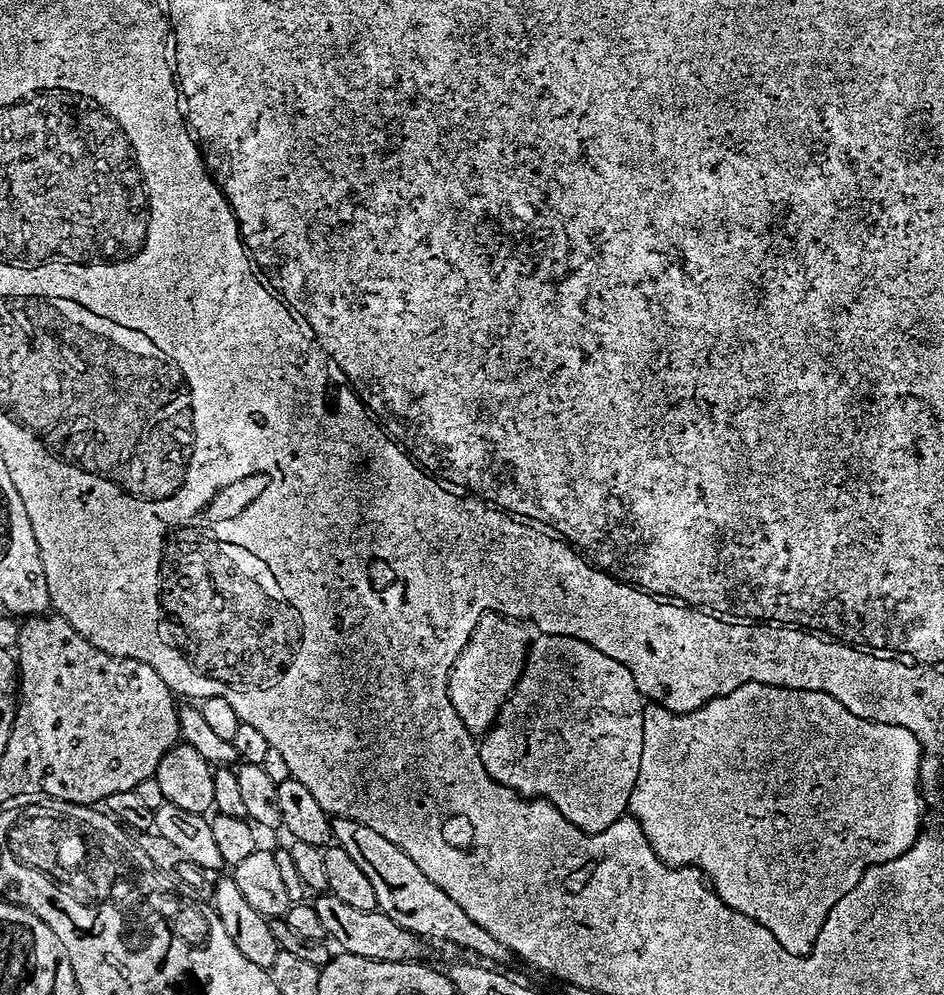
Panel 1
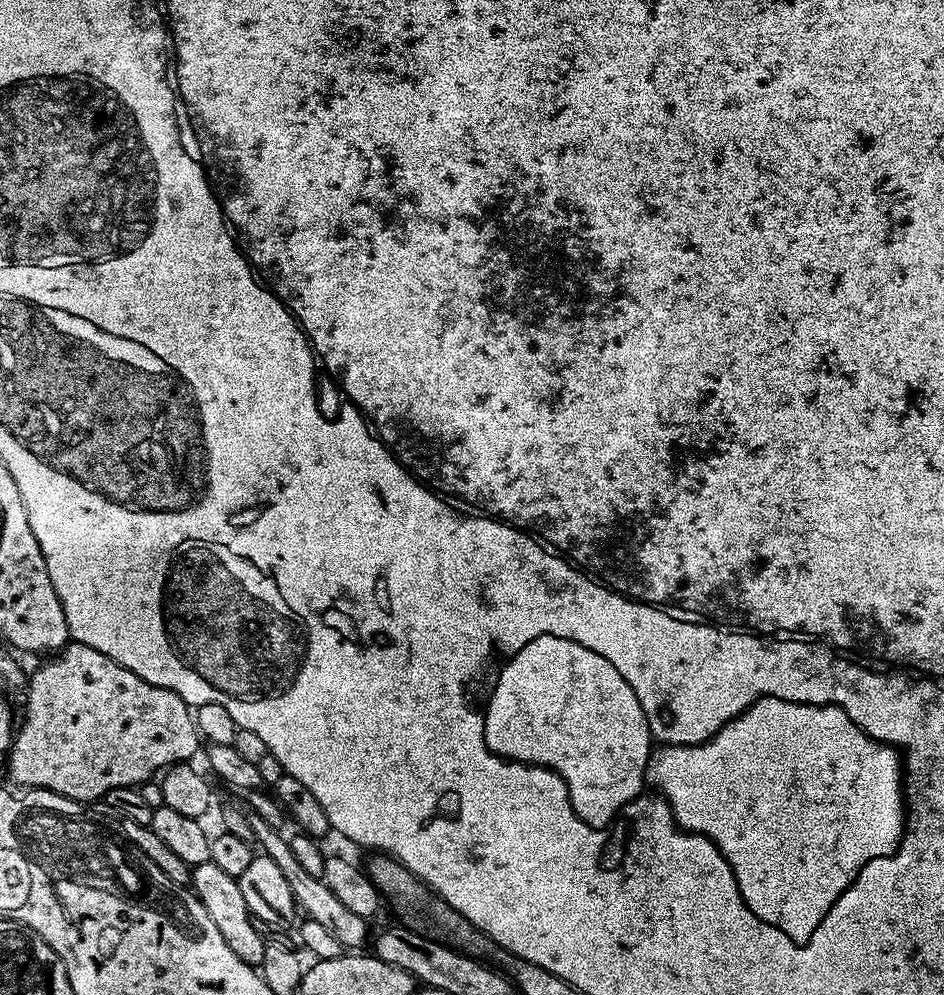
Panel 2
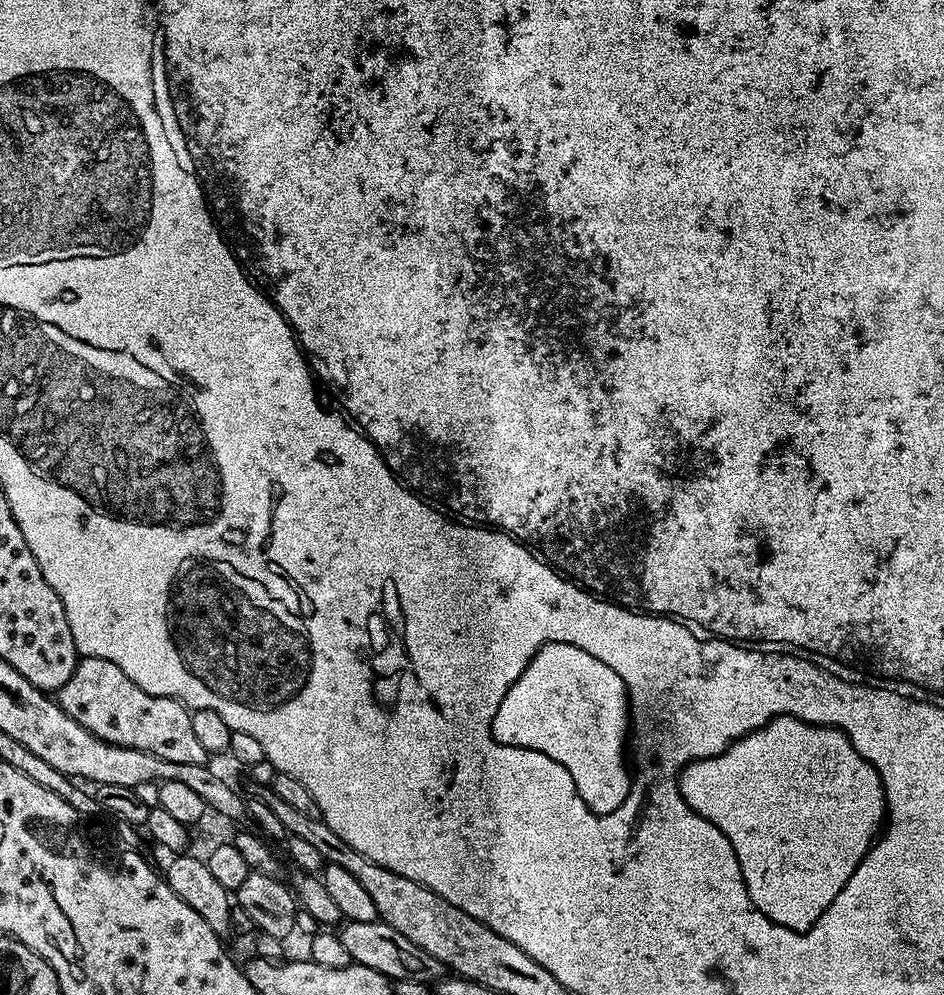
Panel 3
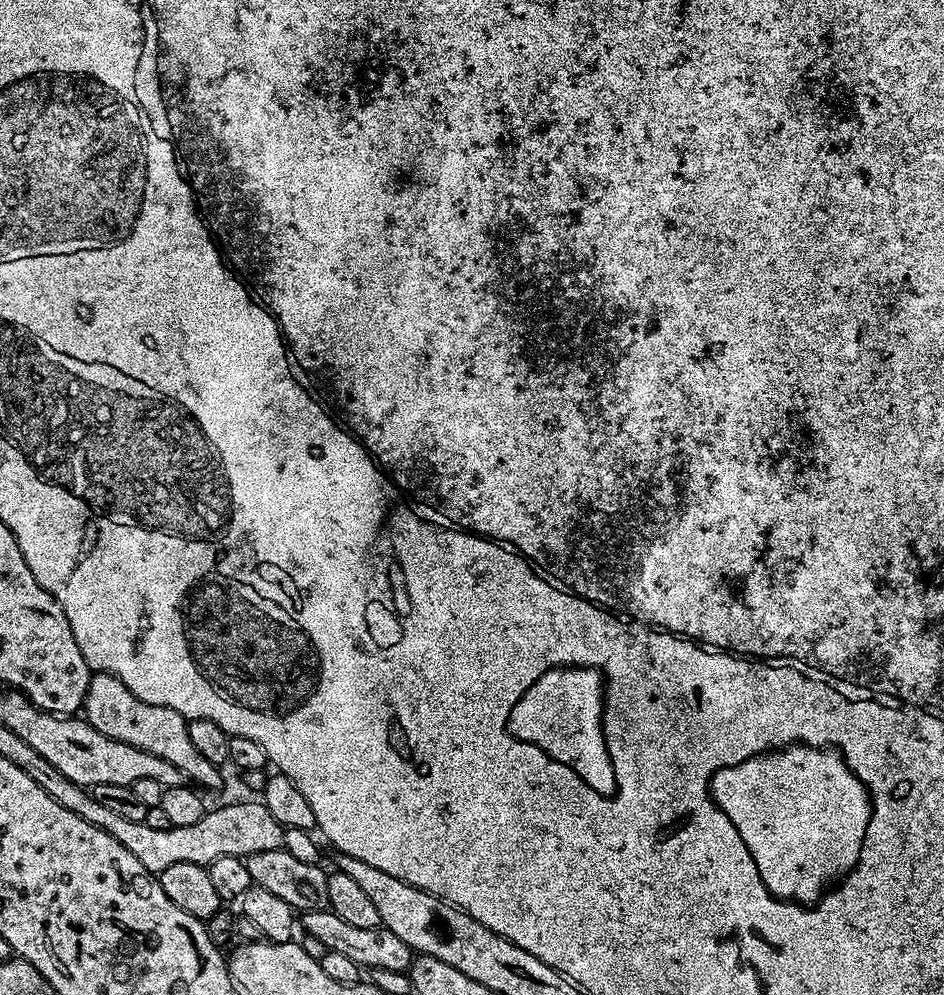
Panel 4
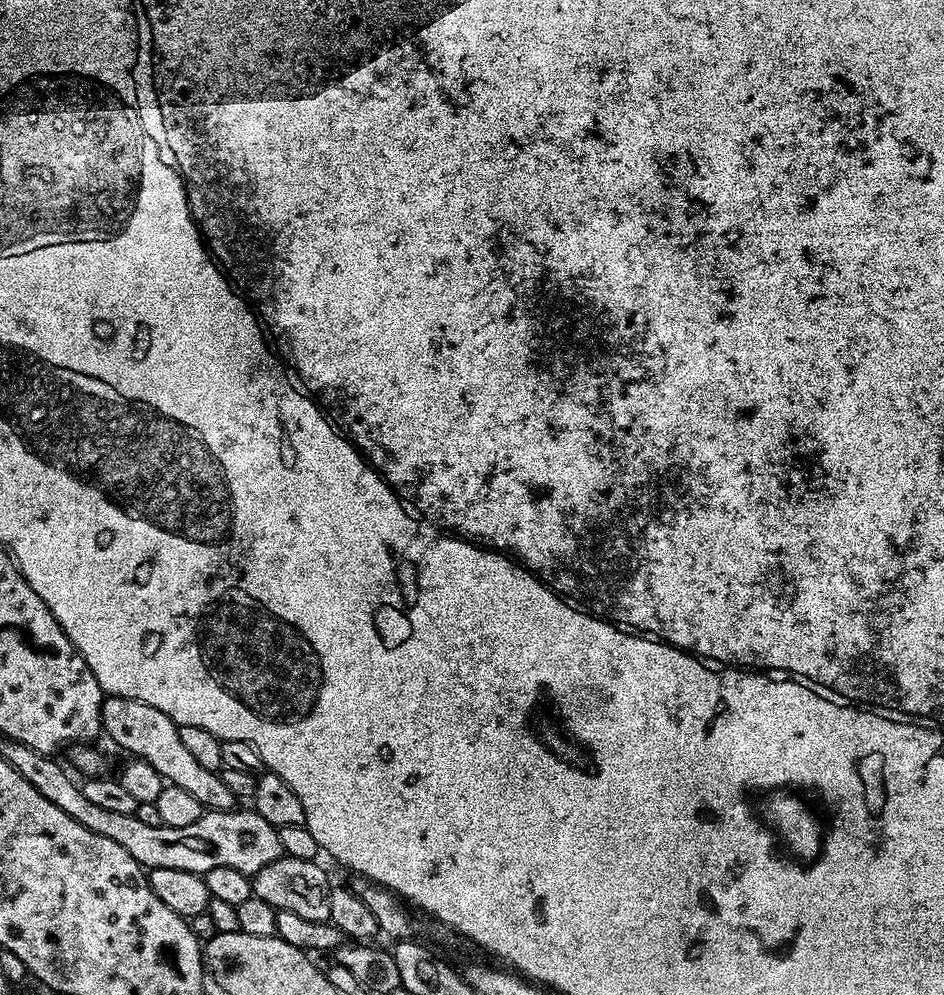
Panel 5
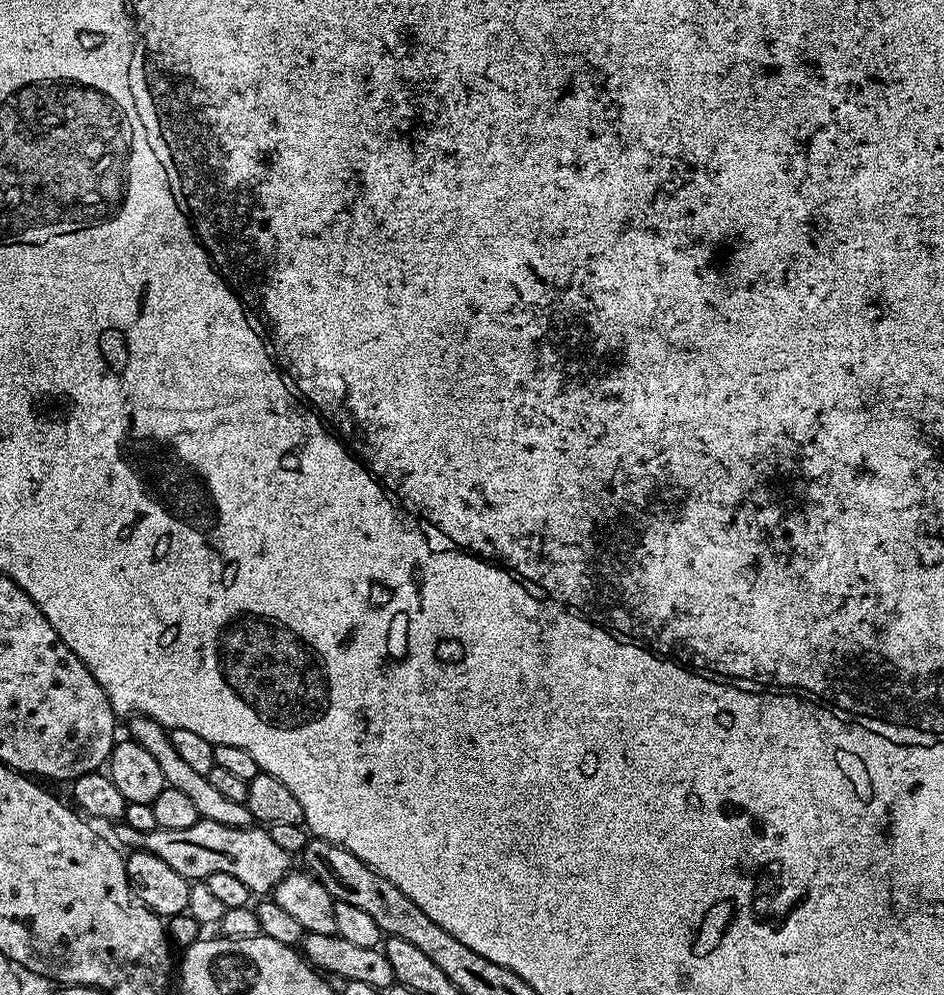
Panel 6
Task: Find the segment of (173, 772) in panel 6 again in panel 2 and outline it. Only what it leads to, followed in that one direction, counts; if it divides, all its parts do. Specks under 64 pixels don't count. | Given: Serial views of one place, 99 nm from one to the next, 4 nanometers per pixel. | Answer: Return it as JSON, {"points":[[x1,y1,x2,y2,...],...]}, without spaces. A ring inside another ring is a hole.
{"points":[[75,642,65,644,49,660,52,661,49,664,42,665,33,676,31,673,26,680,28,701,24,704,24,721,21,724,19,721,18,731,15,733,6,761,8,776,13,780,11,782,13,785,23,786,24,788,45,788,77,802,85,802,84,800,99,801,110,790,139,786,145,781,151,781,156,776,154,775,156,771,159,773,171,765,191,761,193,759,191,756,199,750,200,744,202,745,202,737,197,731,194,712,189,704,178,694,174,694,162,686,154,686,150,682,138,678,138,674,126,670,126,666,122,666,117,660,106,658,106,654,102,654,85,644,77,644]]}

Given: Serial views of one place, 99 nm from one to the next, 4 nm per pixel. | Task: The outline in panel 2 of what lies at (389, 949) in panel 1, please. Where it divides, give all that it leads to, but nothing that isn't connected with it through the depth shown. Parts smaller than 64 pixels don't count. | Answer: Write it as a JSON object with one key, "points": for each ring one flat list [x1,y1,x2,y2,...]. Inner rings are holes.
{"points":[[255,810,249,811,247,815,250,827,253,830,253,838,258,848,260,844,259,851,263,855,274,858,274,862,278,862,278,867,282,869,282,875,285,876,286,882,290,882,290,890,294,894,299,911,307,919,319,922,327,932,334,934,334,938,338,938,341,949,363,949,360,947,367,940,369,943,370,940,370,932,368,936,369,921,363,916,352,913,342,902,338,902,338,898,334,898,334,894,330,894,330,890,323,880,309,874,304,867,298,864,298,859,294,858,294,853,289,844,289,837,287,835,283,836,285,833,281,829,270,826,269,822,260,817]]}

